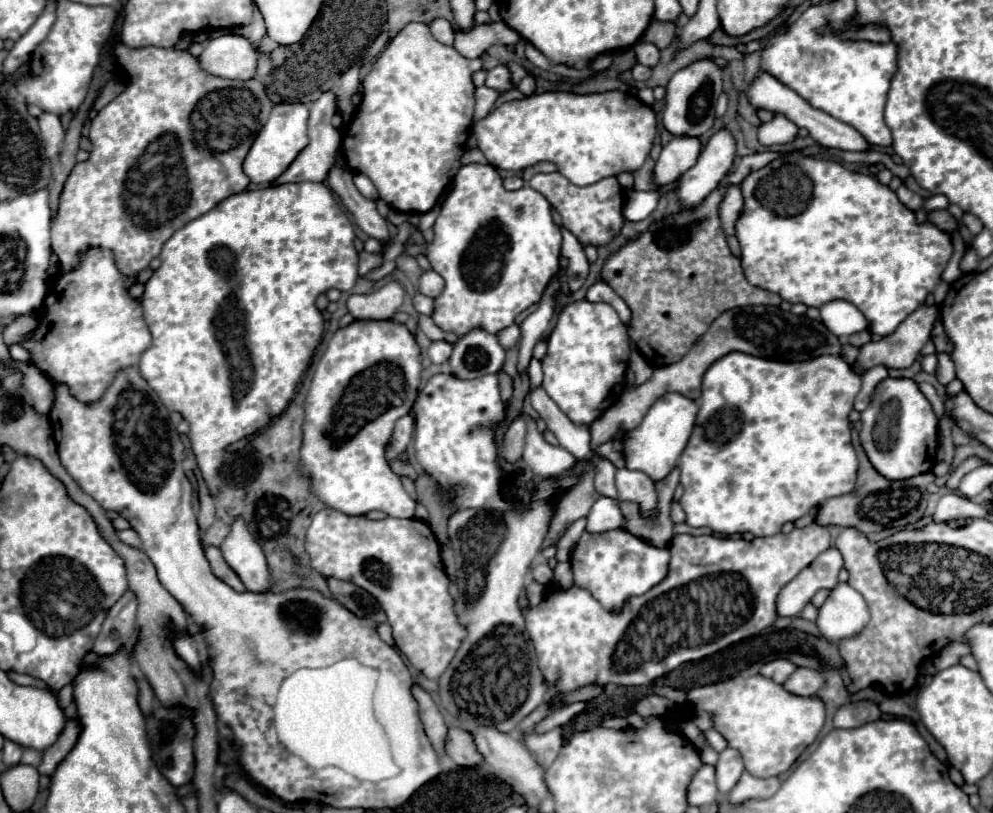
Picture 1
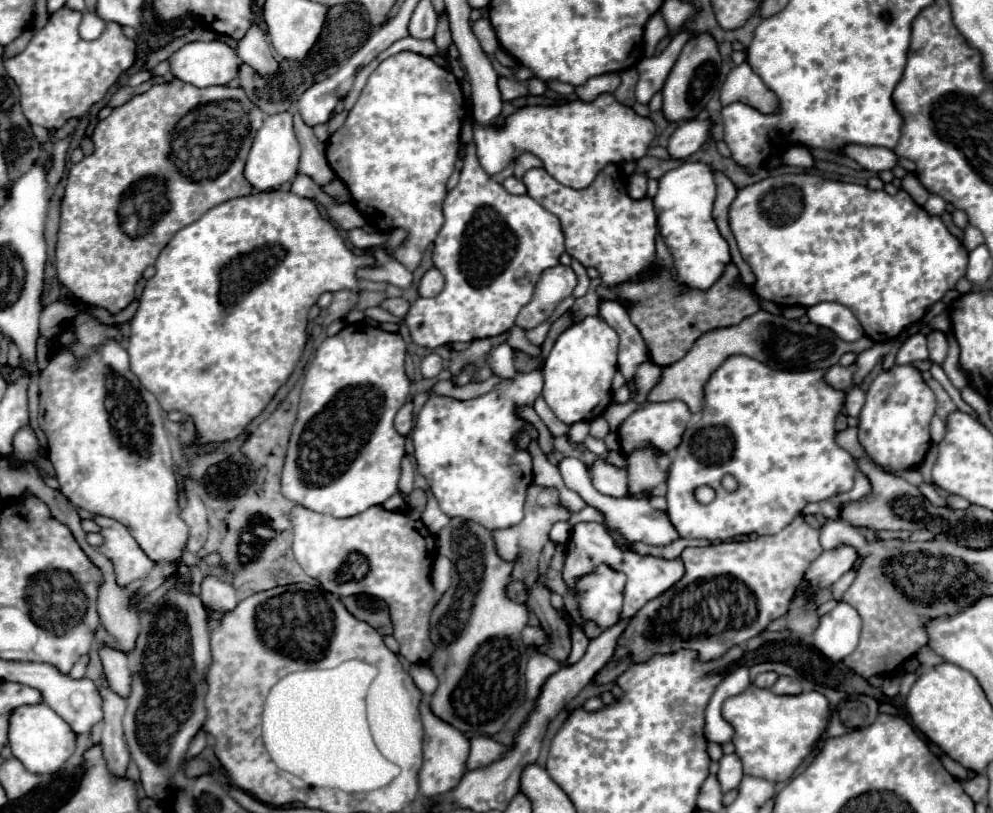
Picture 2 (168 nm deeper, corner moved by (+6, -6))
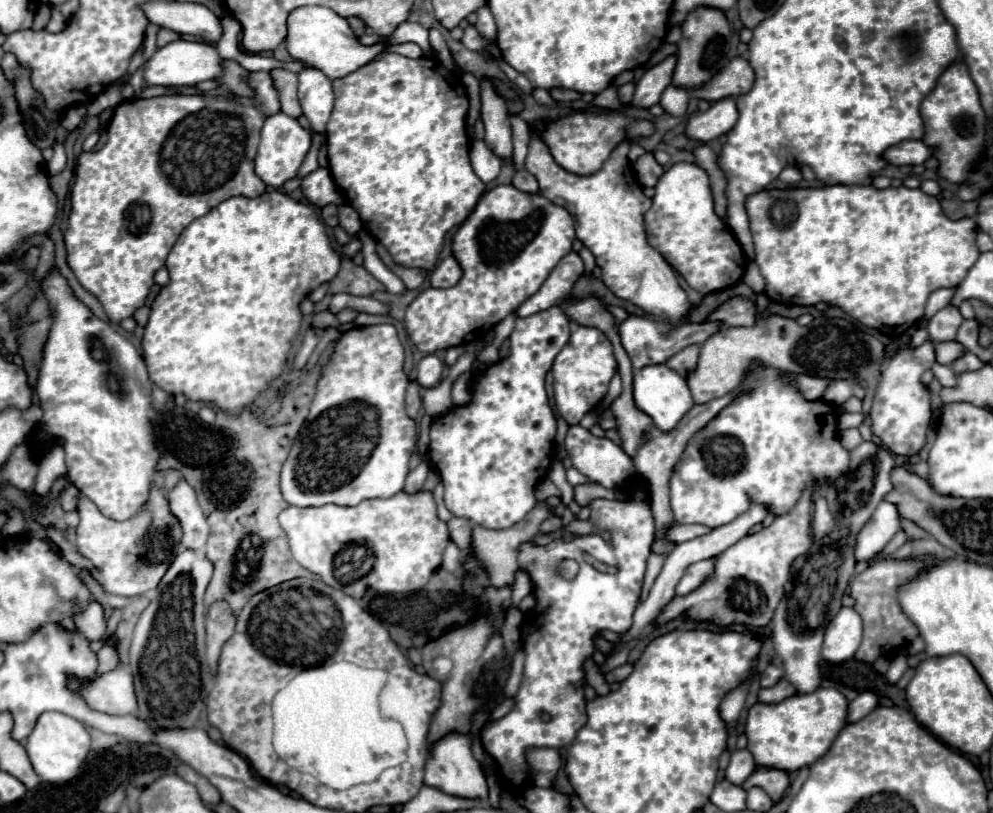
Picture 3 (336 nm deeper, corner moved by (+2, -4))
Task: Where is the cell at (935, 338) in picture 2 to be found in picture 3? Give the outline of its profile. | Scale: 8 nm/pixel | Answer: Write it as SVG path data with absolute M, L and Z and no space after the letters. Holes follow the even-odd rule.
M947 305L945 309L941 309L937 315L931 317L929 321L929 327L927 327L927 333L931 337L931 341L937 345L937 343L947 343L947 341L955 341L955 335L957 335L957 329L961 325L963 317L959 313L959 309Z

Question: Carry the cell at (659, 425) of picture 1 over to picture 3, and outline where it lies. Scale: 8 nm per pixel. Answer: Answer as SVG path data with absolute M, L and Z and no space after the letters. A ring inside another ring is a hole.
M661 363L661 365L647 365L647 367L643 367L643 369L639 369L635 373L635 379L633 379L633 399L635 399L637 407L643 413L647 413L653 419L653 423L663 433L673 431L677 427L677 423L695 405L689 389L687 389L685 377L681 377L677 371L669 369L665 363Z

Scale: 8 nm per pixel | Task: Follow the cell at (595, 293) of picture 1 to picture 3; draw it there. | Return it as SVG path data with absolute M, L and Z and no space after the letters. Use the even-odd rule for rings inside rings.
M627 317L621 325L619 325L619 337L621 343L633 363L633 369L641 369L645 365L655 365L655 363L665 363L673 353L681 351L687 345L701 345L709 335L713 335L715 331L719 331L719 323L681 323L677 327L673 327L671 323L665 321L651 321L645 317Z

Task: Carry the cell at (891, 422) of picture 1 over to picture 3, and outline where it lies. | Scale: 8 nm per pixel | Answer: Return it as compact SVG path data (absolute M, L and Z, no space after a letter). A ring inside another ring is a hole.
M923 343L921 347L917 349L901 349L893 359L889 359L885 365L883 365L883 371L881 371L881 379L879 379L879 385L877 385L877 391L875 391L875 397L873 397L873 407L871 407L871 431L873 435L877 435L895 455L917 455L923 445L927 443L927 427L929 427L929 421L931 421L931 393L929 393L929 387L925 383L921 383L921 375L931 369L931 365L935 363L935 353L933 353L933 343Z

